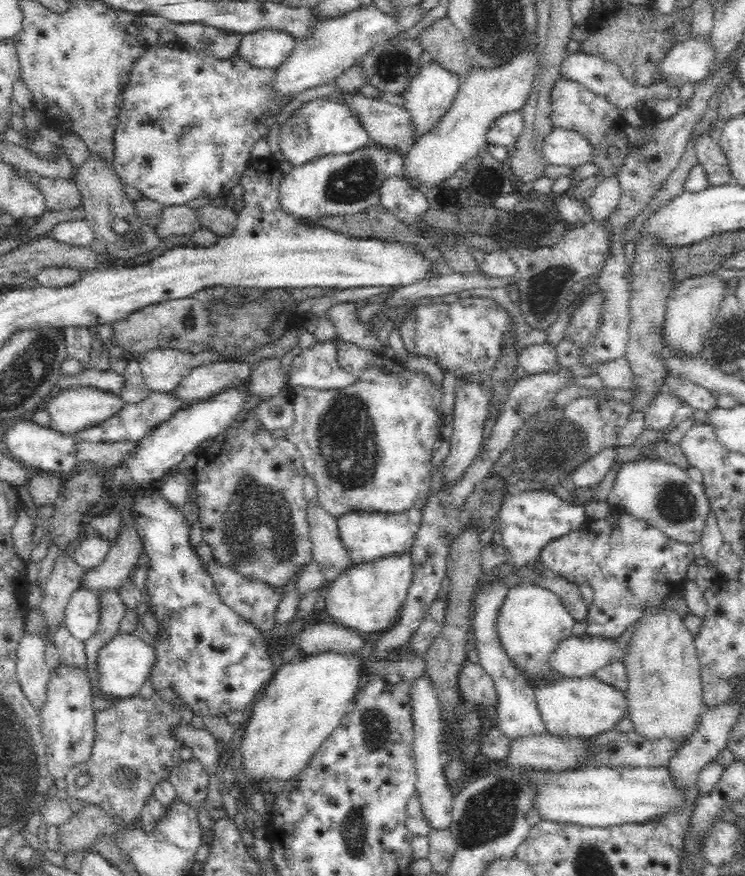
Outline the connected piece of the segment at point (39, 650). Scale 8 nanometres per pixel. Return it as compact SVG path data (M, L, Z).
M26 634L18 644L17 677L26 698L40 711L46 706L51 670L45 661L45 642L38 635Z

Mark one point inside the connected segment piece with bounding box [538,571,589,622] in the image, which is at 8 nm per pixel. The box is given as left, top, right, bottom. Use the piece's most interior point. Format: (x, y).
(567, 591)

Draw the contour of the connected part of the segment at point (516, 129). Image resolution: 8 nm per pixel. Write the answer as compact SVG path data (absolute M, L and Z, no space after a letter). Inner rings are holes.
M520 109L498 115L492 122L486 140L492 146L514 147L523 130L523 114Z

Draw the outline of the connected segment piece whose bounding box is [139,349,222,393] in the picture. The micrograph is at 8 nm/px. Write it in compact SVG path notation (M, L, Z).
M153 349L139 361L146 386L151 392L173 392L193 369L222 361L220 355L205 350L196 354L176 349Z

